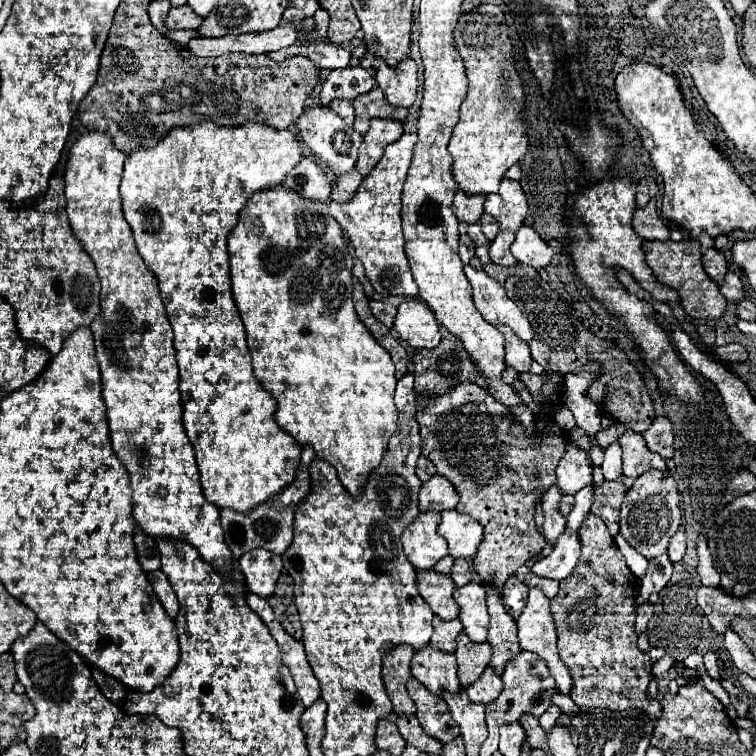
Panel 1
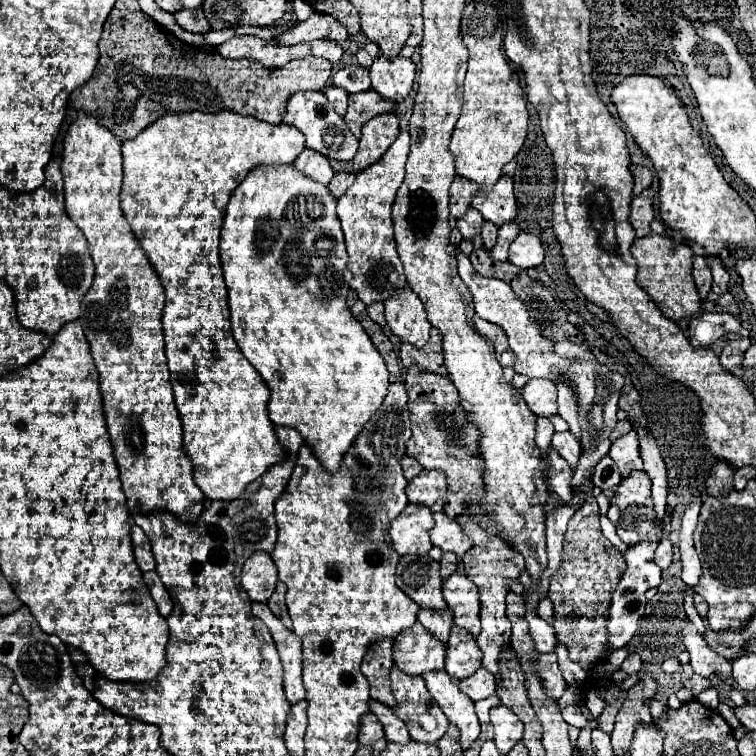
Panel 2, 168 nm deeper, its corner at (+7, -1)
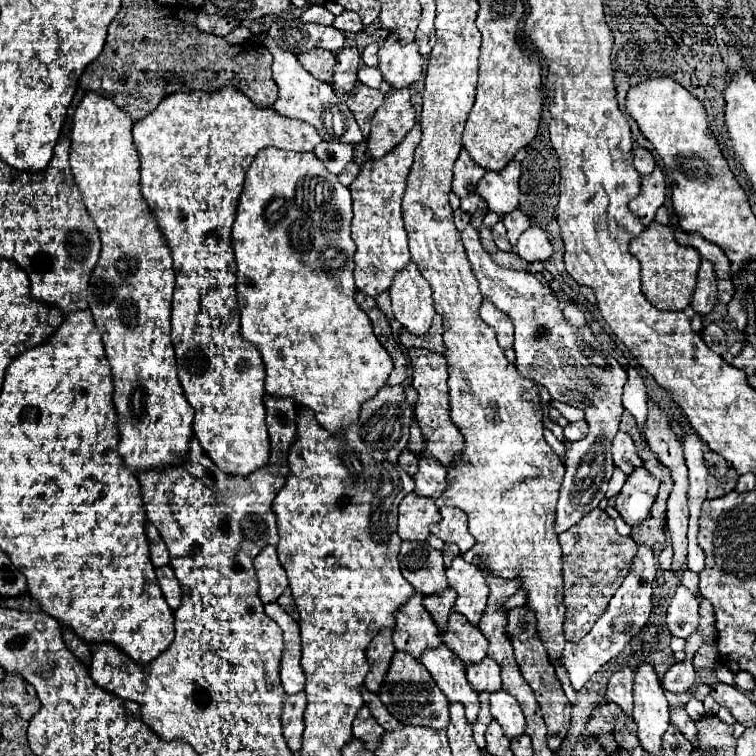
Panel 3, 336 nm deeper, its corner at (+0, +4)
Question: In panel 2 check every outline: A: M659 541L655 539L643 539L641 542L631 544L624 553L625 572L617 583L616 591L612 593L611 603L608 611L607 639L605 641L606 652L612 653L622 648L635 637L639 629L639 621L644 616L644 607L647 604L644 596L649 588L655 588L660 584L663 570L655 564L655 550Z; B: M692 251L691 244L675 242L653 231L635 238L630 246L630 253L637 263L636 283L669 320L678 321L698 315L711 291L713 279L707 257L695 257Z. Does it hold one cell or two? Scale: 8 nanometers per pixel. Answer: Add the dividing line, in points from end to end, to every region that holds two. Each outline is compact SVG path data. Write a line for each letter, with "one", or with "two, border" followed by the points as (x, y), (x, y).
A: one
B: two, border (694, 256), (691, 275), (697, 293), (703, 302)

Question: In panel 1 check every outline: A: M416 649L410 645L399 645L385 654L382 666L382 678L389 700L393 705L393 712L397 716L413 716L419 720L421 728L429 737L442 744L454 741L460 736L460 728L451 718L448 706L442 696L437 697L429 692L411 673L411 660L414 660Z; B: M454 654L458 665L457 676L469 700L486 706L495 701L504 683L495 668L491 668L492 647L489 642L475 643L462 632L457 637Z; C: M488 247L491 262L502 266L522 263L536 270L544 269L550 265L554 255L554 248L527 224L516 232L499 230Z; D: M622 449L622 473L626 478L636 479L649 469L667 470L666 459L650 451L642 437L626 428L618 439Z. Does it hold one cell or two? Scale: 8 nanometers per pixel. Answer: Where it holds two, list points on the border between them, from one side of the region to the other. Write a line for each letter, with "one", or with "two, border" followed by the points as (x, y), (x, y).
A: two, border (412, 677), (405, 685), (408, 695), (415, 705), (415, 714)
B: two, border (489, 663), (480, 675), (465, 689)
C: two, border (516, 232), (509, 250), (518, 262)
D: one

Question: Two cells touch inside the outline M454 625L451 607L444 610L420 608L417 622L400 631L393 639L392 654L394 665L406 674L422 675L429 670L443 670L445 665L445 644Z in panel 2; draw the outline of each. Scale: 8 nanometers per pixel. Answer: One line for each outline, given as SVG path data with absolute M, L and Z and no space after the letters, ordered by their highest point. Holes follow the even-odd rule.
M451 607L444 610L420 608L417 614L417 621L428 629L428 632L446 644L450 629L454 625Z
M419 621L396 635L396 639L393 639L392 654L394 665L406 674L422 675L429 670L443 670L445 665L445 644L432 636Z

